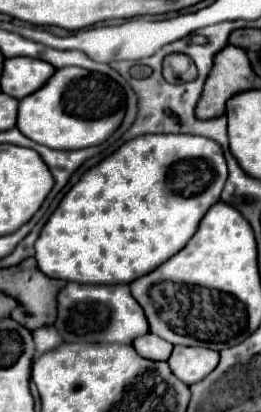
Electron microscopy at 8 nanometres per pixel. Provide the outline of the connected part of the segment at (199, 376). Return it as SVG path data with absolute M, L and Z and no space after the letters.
M173 346L171 358L167 362L171 372L187 386L191 386L203 380L203 376L207 376L215 368L219 354L201 346Z

